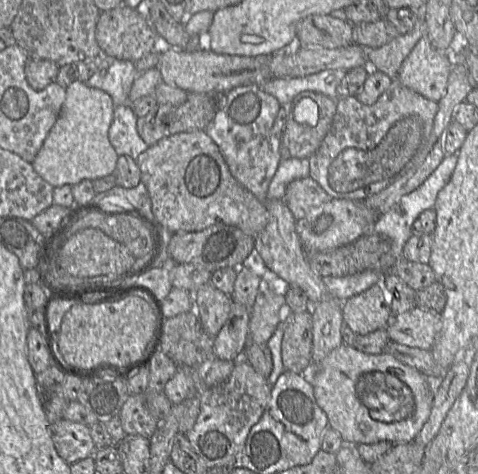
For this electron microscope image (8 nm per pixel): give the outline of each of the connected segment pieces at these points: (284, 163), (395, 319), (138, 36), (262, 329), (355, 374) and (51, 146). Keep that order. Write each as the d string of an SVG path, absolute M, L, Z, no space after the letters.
M283 158L270 182L267 200L284 200L289 183L308 177L309 171L308 158Z
M418 307L394 315L386 327L390 341L431 350L442 327L441 315Z
M127 5L102 11L96 25L96 40L103 53L135 64L154 50L156 34L151 21Z
M273 275L261 280L261 287L250 309L249 342L267 343L280 321L289 313L285 291L289 286Z
M347 344L333 349L322 361L312 362L303 375L313 387L316 402L327 416L328 426L339 433L346 445L373 444L380 441L391 444L413 442L429 418L434 391L441 381L426 377L389 354L365 354Z
M80 80L66 87L66 98L60 114L45 138L35 159L31 162L35 172L53 187L73 186L83 180L95 180L113 174L118 159L108 138L108 131L113 120L114 103L105 91L86 85Z

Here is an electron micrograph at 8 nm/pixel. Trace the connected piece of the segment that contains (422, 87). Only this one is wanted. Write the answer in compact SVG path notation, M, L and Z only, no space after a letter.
M423 35L403 60L398 82L425 98L438 102L446 93L452 68L451 53L439 52Z

